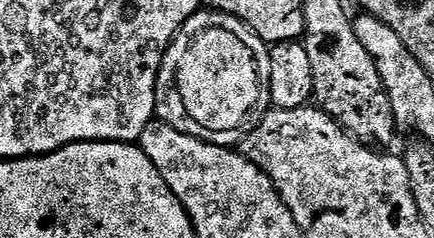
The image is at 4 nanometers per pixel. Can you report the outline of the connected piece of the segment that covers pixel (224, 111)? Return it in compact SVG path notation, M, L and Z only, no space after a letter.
M228 27L204 29L181 49L177 67L177 89L187 106L187 114L208 128L236 132L253 112L257 99L263 96L263 76L257 73L253 52Z

